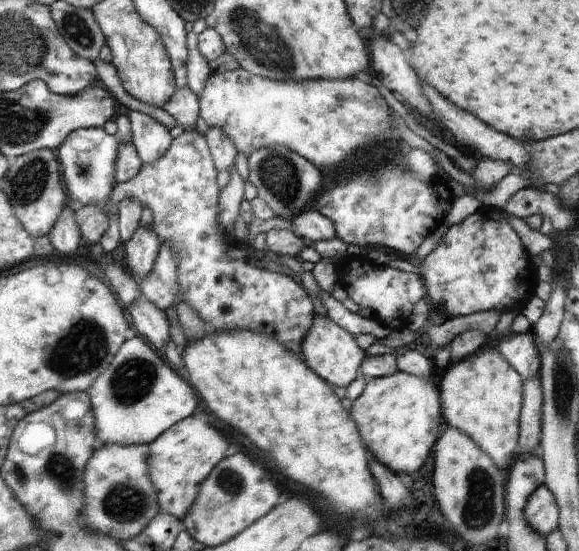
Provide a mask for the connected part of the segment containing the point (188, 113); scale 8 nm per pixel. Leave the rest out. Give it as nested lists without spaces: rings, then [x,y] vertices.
[[[188,86],[176,89],[173,96],[161,108],[171,114],[177,122],[177,126],[170,130],[173,138],[179,136],[185,131],[185,128],[191,128],[197,122],[199,114],[198,98]]]

